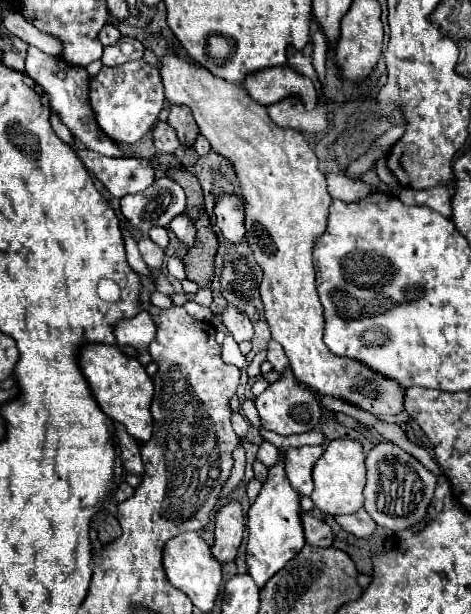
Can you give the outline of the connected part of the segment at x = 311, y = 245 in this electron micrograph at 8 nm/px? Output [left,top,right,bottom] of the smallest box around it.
[161,54,405,416]

